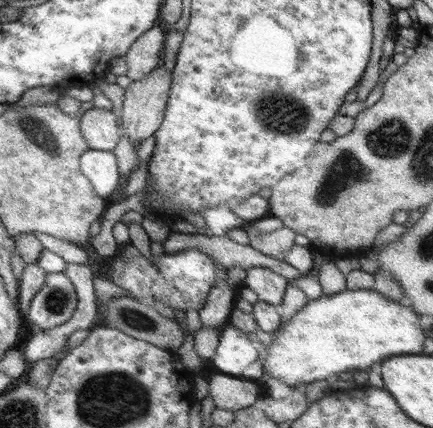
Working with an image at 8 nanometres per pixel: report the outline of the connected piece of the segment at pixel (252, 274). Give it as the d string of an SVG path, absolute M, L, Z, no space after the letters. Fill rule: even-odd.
M255 267L243 270L241 284L245 288L253 290L257 295L257 300L272 304L273 307L278 308L288 281L269 269Z

